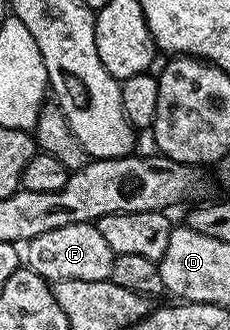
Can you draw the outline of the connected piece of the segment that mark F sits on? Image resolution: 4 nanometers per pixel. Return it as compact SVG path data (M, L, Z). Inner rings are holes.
M94 223L74 224L61 226L57 230L45 230L45 234L37 234L37 238L28 240L25 244L26 267L33 269L38 276L45 277L48 282L109 280L115 258L115 252L109 250L105 238L101 238L101 230Z

